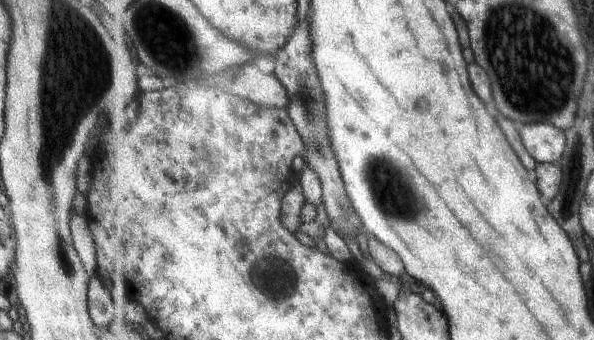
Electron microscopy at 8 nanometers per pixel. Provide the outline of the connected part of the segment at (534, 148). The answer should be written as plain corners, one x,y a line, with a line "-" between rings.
541,121
521,126
521,132
525,146
539,163
562,164
568,138
561,127

